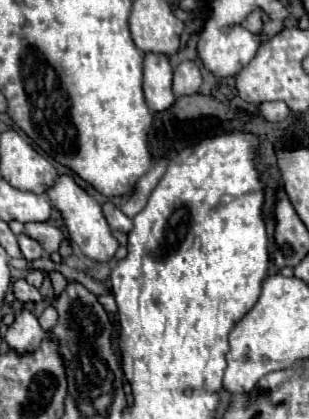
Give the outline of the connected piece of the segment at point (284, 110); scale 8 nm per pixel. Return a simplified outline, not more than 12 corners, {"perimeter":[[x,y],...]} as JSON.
{"perimeter":[[269,101],[259,107],[267,121],[283,121],[291,113],[283,101]]}

